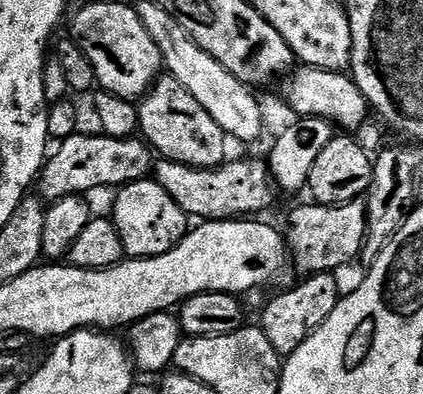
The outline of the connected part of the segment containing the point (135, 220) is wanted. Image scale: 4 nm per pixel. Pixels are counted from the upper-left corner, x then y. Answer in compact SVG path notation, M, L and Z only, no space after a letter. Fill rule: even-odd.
M153 180L130 182L122 187L115 198L113 221L121 236L123 253L127 258L152 258L169 252L186 236L189 229L189 216Z

